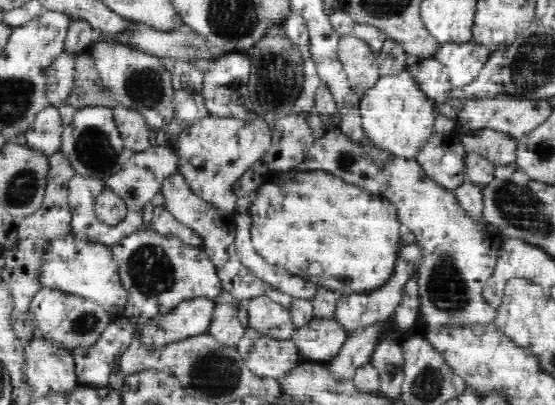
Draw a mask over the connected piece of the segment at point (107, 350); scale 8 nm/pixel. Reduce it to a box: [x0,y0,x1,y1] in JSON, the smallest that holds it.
[74,317,134,387]

